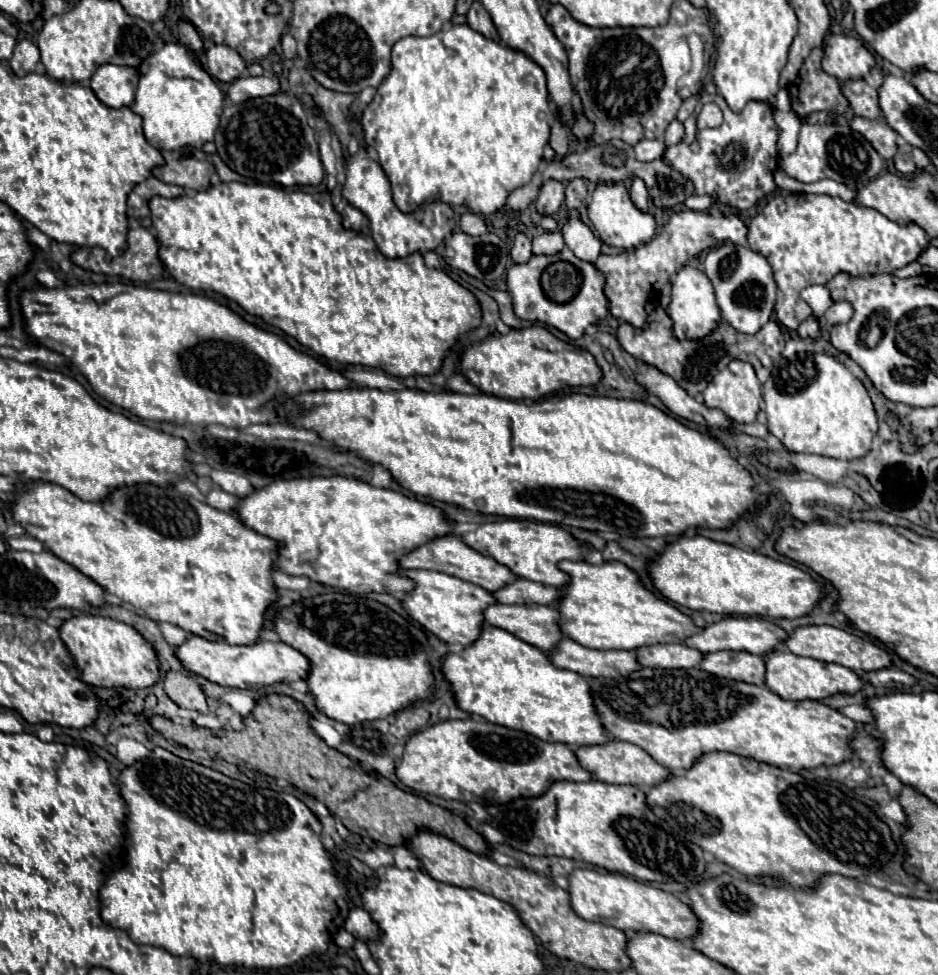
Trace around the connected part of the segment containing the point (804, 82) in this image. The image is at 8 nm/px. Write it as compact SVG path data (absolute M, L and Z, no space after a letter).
M814 49L804 61L798 77L786 87L792 111L800 119L806 119L810 113L816 111L842 115L848 109L848 101L840 93L838 79L824 73L820 61L822 61L822 49Z

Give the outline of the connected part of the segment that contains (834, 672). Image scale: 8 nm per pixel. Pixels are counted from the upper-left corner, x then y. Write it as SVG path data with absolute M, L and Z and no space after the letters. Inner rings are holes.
M778 647L766 653L764 663L766 663L766 687L772 693L780 695L782 699L790 699L790 701L824 699L834 693L856 693L864 685L852 669L846 669L834 663L824 663L824 661L810 659L810 657L800 657L800 655L786 651L784 647Z

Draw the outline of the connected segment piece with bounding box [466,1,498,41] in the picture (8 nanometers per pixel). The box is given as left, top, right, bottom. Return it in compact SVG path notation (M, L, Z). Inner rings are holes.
M474 1L468 15L468 25L478 31L480 35L484 35L486 39L492 39L492 41L498 41L498 33L496 33L496 27L494 27L494 21L492 17L488 15L488 11L484 9L484 5L480 1Z

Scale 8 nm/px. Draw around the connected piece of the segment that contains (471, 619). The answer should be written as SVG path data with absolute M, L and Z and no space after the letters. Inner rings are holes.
M400 569L402 577L408 577L414 581L414 589L408 593L406 599L402 599L402 607L406 613L418 621L426 631L436 635L444 643L460 643L462 647L470 645L478 635L482 627L482 611L496 603L496 599L482 587L472 585L468 581L462 581L452 575L444 575L438 571L424 571L424 569Z

